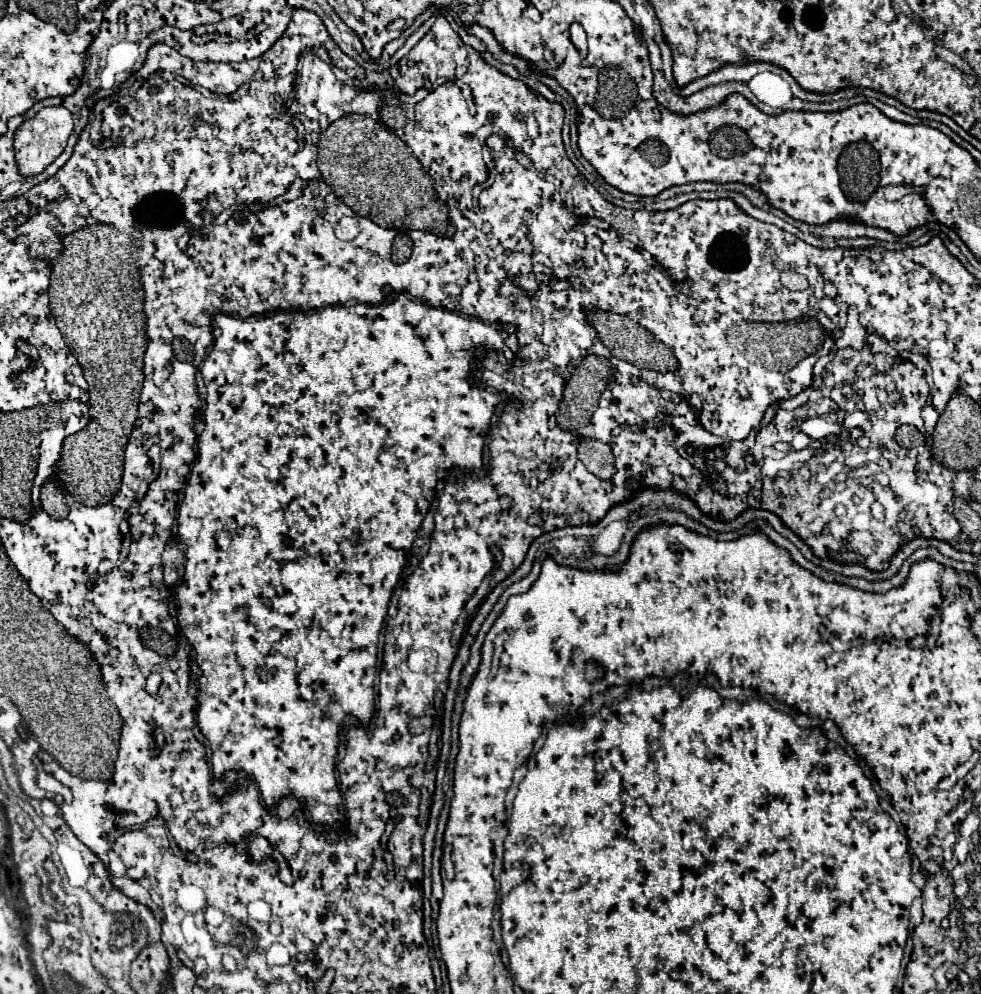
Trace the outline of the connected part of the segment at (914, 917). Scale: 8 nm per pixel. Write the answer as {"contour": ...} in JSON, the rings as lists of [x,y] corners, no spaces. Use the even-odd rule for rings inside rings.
{"contour":[[[916,898],[909,910],[909,928],[918,926],[923,919],[922,899]]]}

